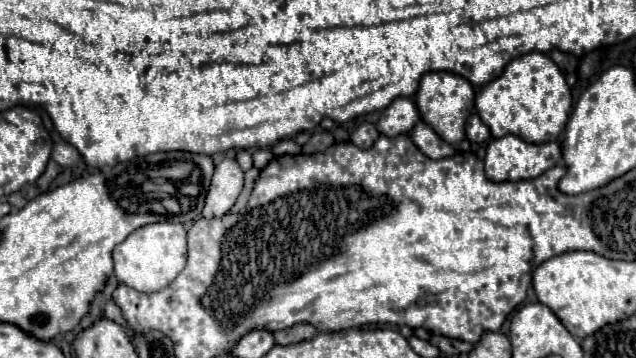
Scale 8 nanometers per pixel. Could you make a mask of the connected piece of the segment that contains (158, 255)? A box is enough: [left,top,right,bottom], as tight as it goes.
[112,222,186,292]

